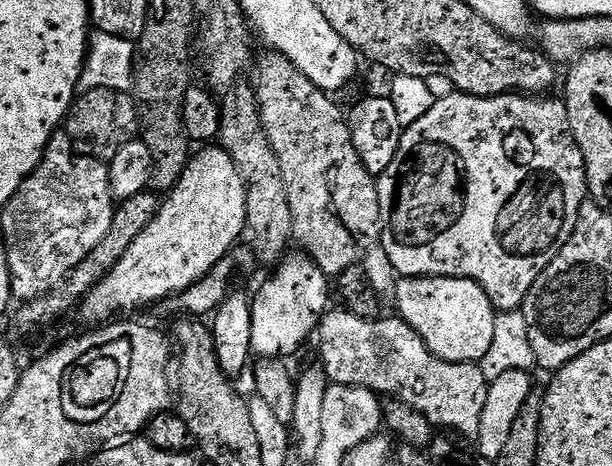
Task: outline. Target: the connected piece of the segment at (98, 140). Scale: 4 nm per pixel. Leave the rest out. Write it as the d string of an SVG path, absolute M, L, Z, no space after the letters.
M95 88L77 95L72 109L68 112L66 131L72 151L77 156L94 158L110 162L126 142L137 139L140 132L140 113L136 110L136 101L127 92Z

